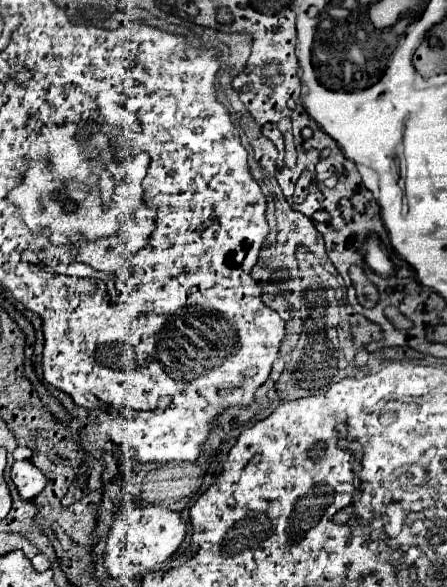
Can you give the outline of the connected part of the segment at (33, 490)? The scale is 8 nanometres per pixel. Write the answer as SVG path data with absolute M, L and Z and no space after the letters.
M16 461L12 465L10 477L12 477L14 485L18 487L20 497L24 497L26 501L32 501L46 487L44 473L36 465L32 465L30 461Z

